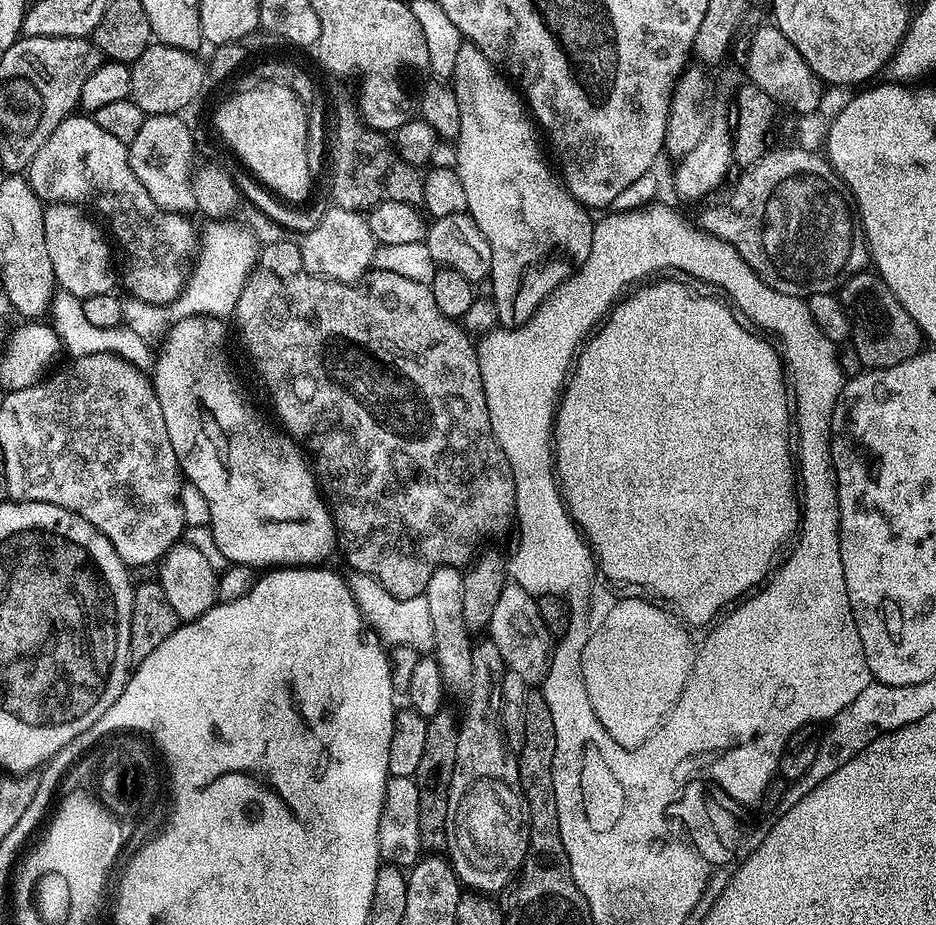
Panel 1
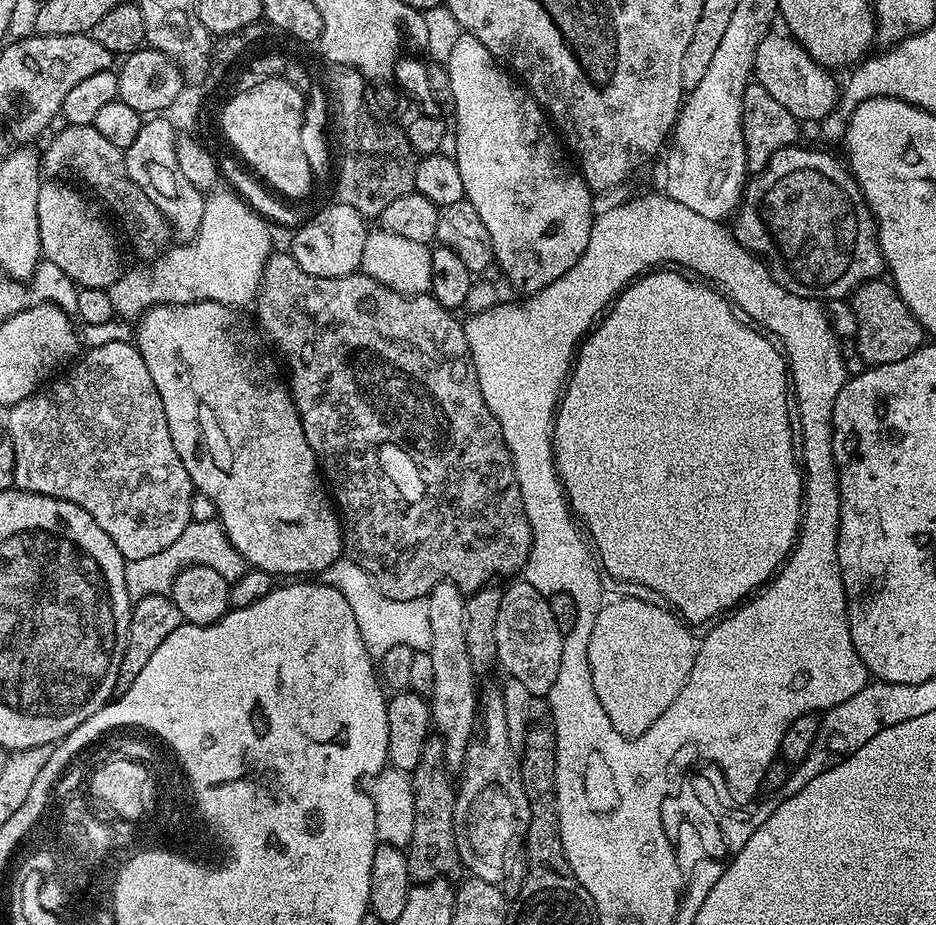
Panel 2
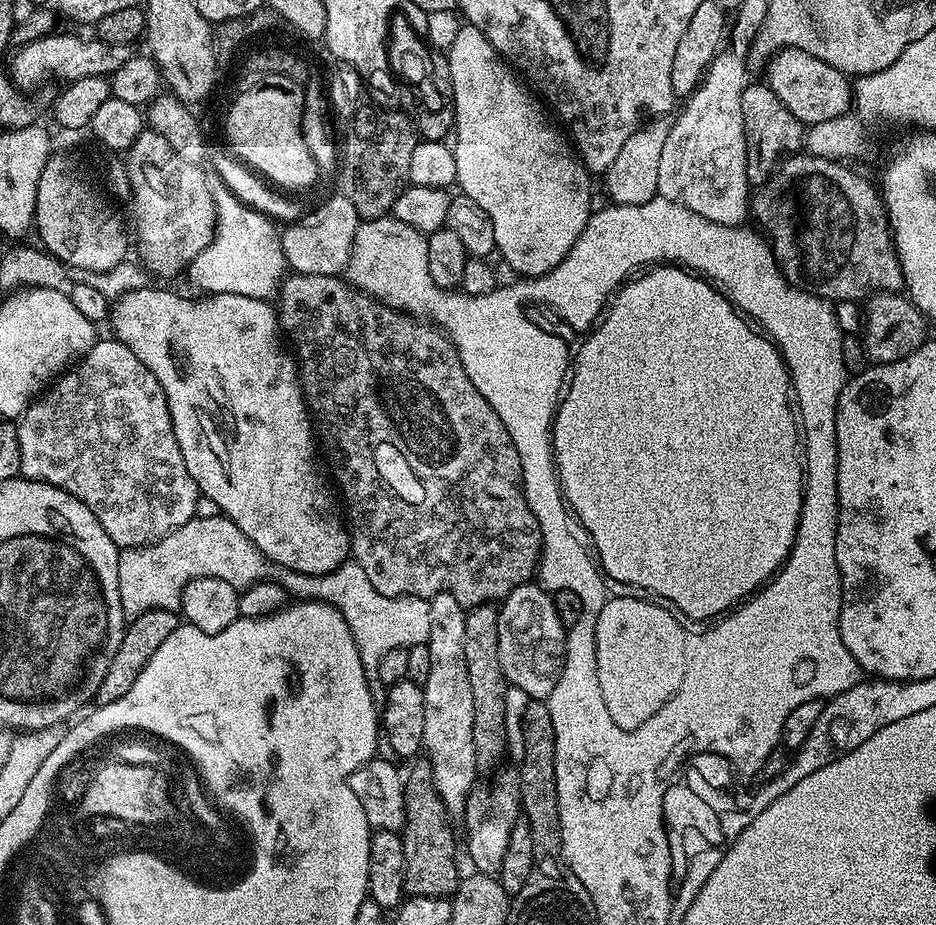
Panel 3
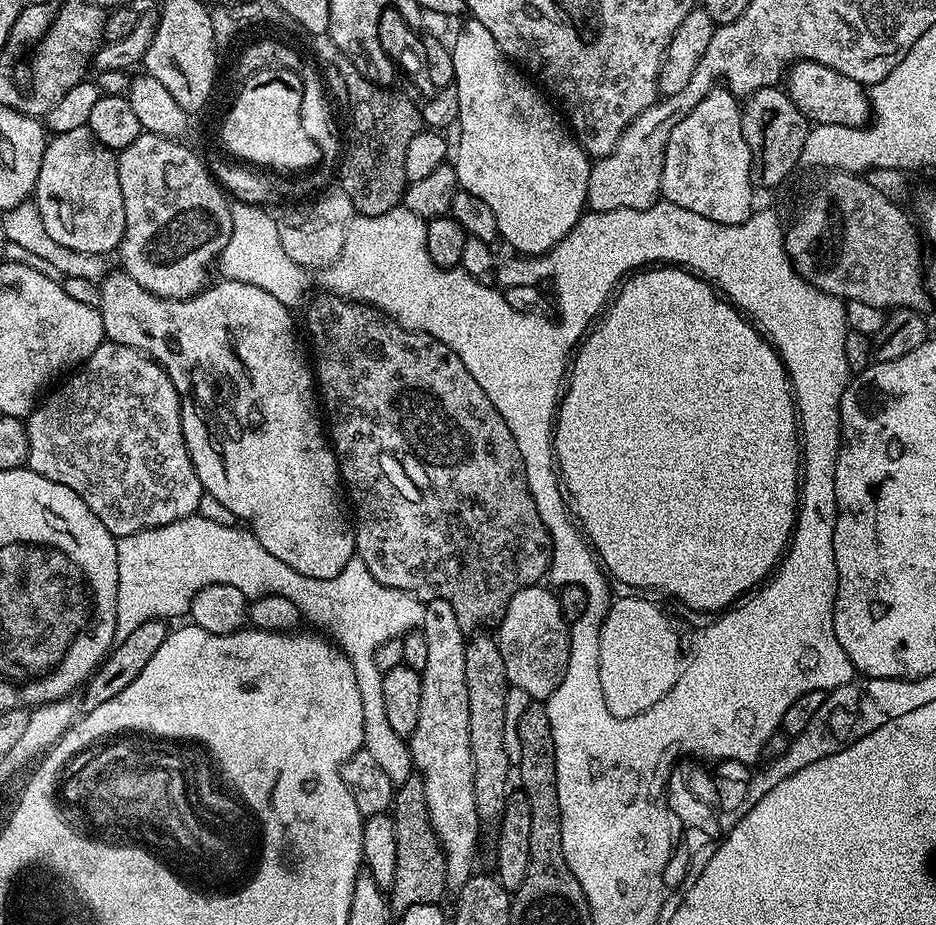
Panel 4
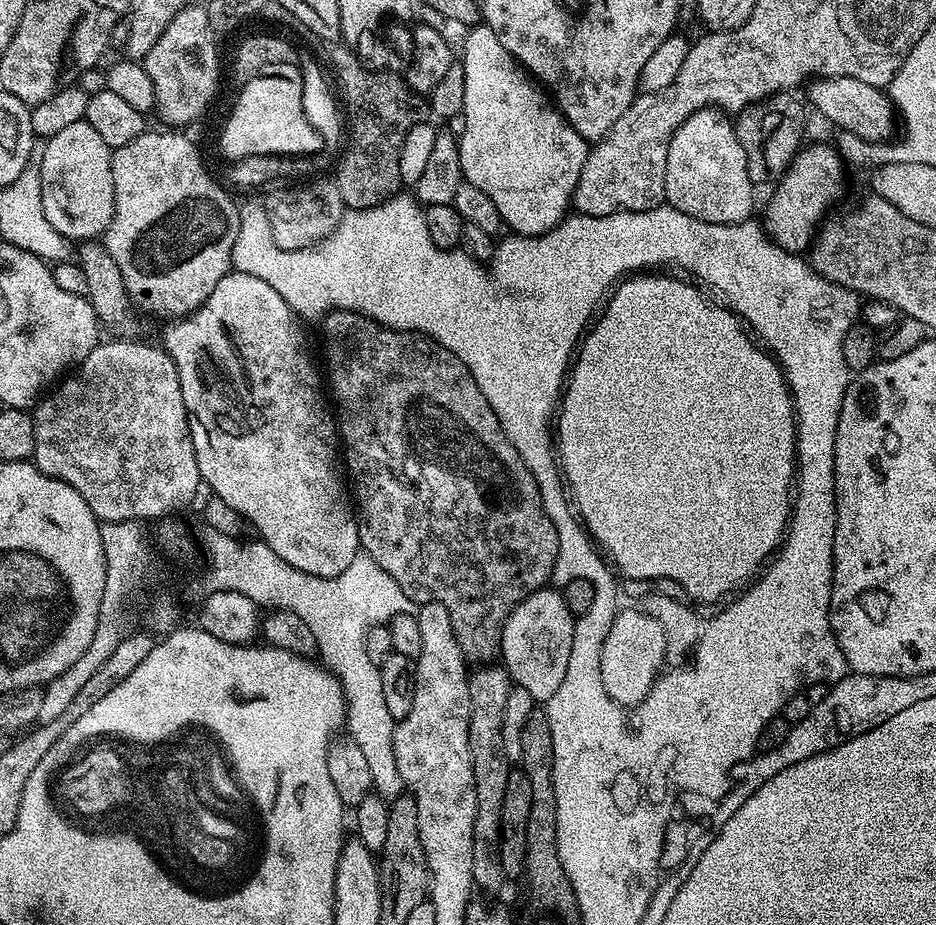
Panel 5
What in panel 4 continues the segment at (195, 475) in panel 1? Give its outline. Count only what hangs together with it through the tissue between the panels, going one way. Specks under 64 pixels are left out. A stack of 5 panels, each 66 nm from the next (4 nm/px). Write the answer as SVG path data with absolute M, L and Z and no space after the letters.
M122 270L115 271L109 271L104 279L99 281L99 309L104 335L111 343L130 346L155 360L162 370L166 370L170 382L174 382L174 390L178 390L180 395L182 434L186 438L186 450L190 454L190 462L205 493L218 498L218 502L222 502L226 510L236 515L237 521L246 522L247 527L258 538L258 542L262 542L262 546L266 546L266 550L270 550L270 554L274 554L278 562L286 562L286 566L294 566L298 574L306 574L310 578L334 578L356 556L356 533L349 513L348 516L344 513L346 500L345 497L344 500L340 497L342 481L338 457L332 450L325 429L324 432L320 429L322 416L318 411L318 385L314 379L313 365L306 352L304 357L304 352L300 349L300 340L296 337L296 324L292 321L293 313L282 302L278 302L274 294L266 294L266 290L258 290L258 286L246 282L221 279L220 284L213 283L205 287L200 295L192 296L189 300L167 300L150 294L148 290L142 290L142 286L138 286L138 282L130 278L130 274Z

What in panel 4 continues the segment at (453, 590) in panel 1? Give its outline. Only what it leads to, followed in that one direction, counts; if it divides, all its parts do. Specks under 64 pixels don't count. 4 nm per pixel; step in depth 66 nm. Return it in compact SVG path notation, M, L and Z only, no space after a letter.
M432 598L424 604L424 623L422 631L426 638L426 666L420 673L422 702L418 710L418 726L414 726L411 736L407 737L408 754L412 768L424 784L424 804L428 807L428 820L442 849L442 860L446 872L464 878L469 875L468 863L476 852L476 831L480 828L480 812L476 809L476 767L472 757L470 742L470 702L466 694L466 643L465 629L461 628L454 614L454 606L439 598Z

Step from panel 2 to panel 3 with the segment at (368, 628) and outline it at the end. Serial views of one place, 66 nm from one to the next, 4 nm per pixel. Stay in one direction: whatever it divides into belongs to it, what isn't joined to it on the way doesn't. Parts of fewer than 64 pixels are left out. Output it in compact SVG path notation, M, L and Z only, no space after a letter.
M345 562L333 572L311 576L283 569L282 583L293 597L302 600L321 600L332 604L346 618L350 634L358 646L364 673L369 682L376 680L378 662L389 650L408 648L413 642L426 642L430 638L430 606L424 596L387 596L378 594L370 586L370 578L354 562Z

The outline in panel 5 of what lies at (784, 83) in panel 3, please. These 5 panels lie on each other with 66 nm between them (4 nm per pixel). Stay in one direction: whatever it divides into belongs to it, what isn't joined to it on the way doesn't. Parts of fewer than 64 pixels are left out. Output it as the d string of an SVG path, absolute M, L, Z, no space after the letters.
M841 76L813 79L807 88L807 103L812 103L817 114L829 120L836 130L869 142L888 142L893 139L892 127L897 127L898 120L894 115L894 105L884 88L876 88L870 82L858 82L858 78Z

